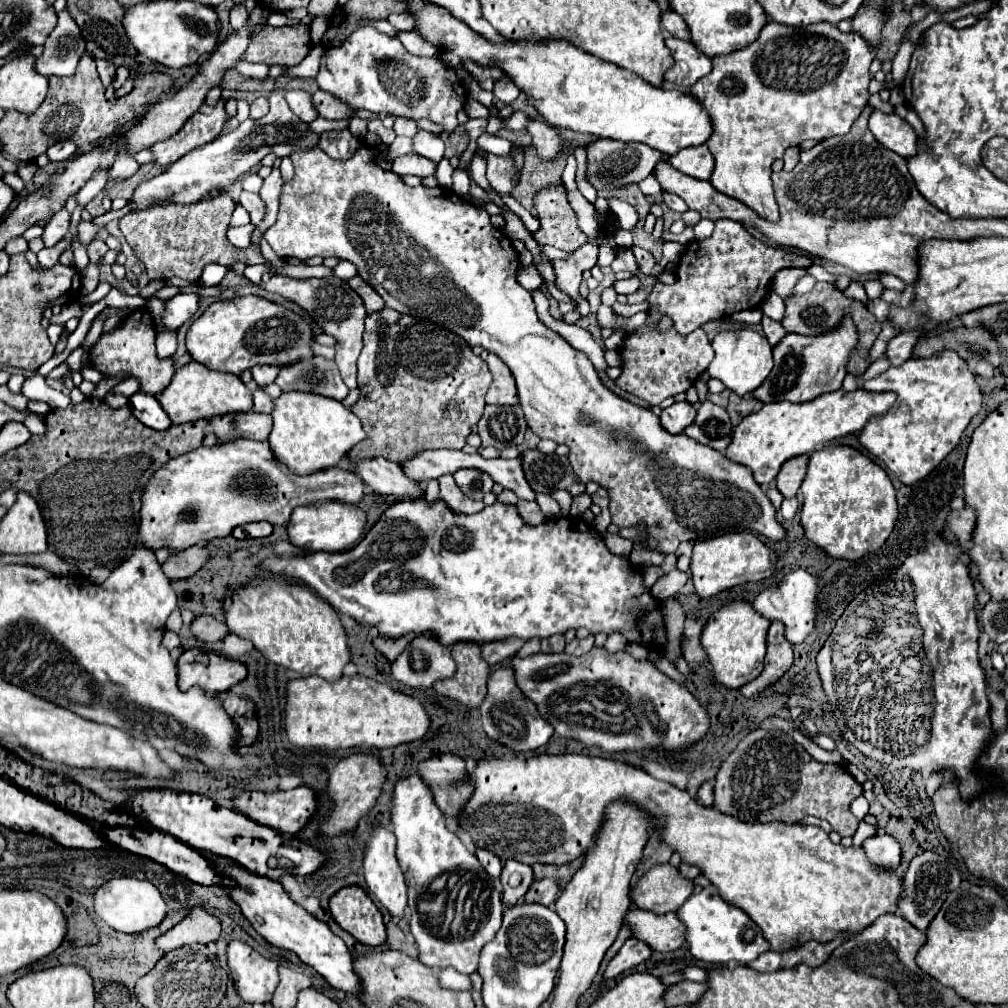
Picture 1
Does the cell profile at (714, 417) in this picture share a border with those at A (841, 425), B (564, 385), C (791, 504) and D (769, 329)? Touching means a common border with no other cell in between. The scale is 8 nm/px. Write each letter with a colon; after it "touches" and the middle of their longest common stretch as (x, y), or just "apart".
A: touches (730, 441)
B: touches (702, 443)
C: apart
D: apart

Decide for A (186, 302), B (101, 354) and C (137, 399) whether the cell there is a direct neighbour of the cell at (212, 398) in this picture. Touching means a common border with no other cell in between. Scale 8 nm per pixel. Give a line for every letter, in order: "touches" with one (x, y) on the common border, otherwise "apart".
A: apart
B: touches (168, 383)
C: touches (163, 410)

